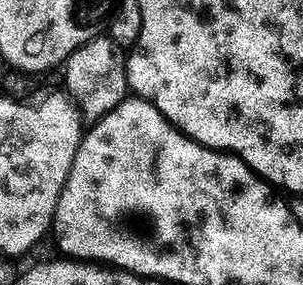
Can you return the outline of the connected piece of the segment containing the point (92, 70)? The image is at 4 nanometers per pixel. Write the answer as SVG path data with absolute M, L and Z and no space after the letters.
M90 36L66 57L64 90L87 123L97 122L108 112L112 112L112 108L116 108L128 96L126 56L127 51L117 46L109 36L102 36L102 38Z

